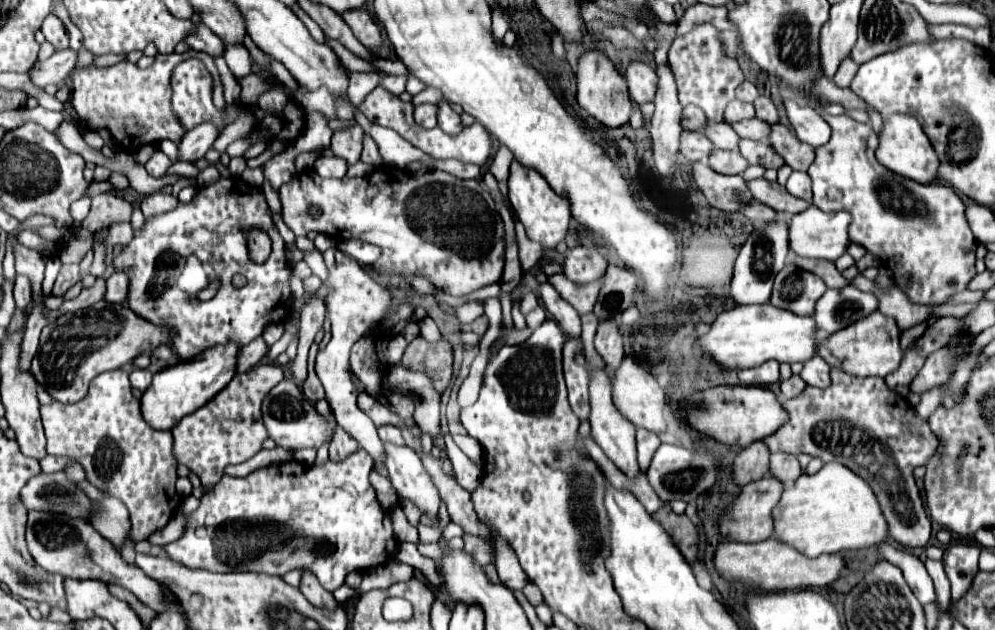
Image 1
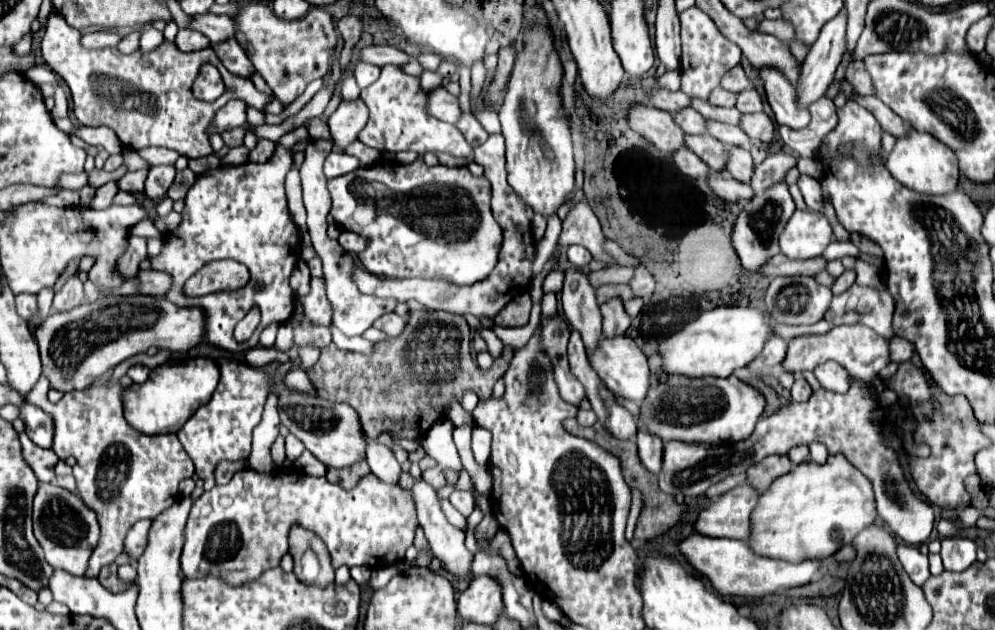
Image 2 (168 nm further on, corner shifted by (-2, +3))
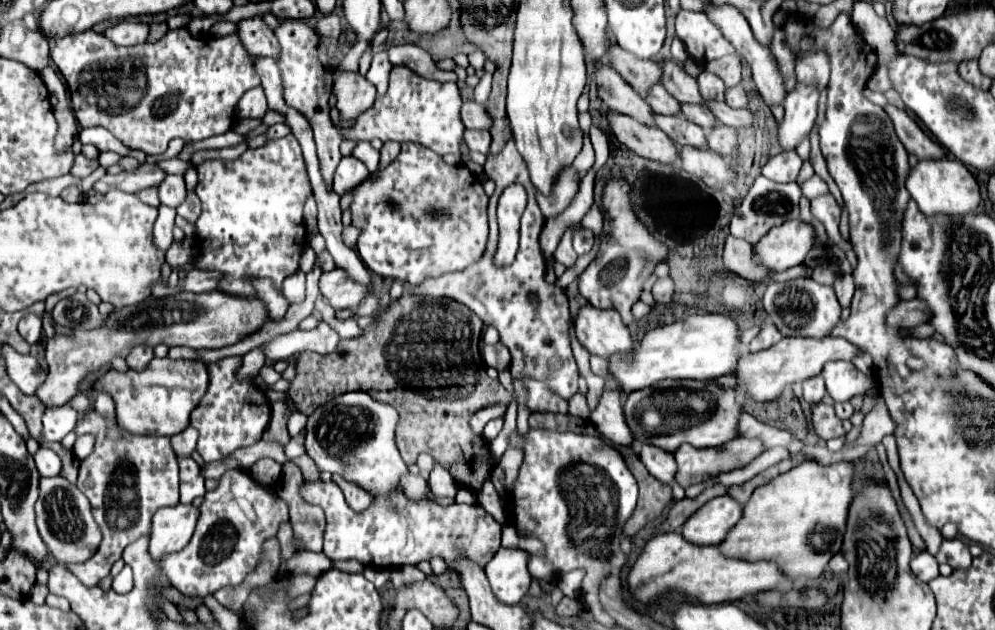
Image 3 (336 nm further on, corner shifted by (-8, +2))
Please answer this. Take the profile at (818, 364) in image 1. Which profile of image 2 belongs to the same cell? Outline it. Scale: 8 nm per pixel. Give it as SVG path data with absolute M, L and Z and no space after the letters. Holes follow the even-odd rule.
M823 362L813 372L825 390L839 392L839 394L845 394L849 390L849 374L843 366L835 362Z

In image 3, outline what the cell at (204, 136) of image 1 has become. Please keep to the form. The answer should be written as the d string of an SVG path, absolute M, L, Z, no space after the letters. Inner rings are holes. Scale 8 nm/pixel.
M255 87L255 89L249 89L241 99L239 99L239 105L237 105L237 111L241 113L241 117L263 117L267 113L267 99L265 99L265 93L261 87Z

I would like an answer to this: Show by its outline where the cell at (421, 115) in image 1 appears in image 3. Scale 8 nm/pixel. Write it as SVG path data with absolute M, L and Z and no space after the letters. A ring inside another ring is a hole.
M475 101L463 103L461 109L461 119L467 129L491 129L491 117L487 117L485 105L479 105Z

